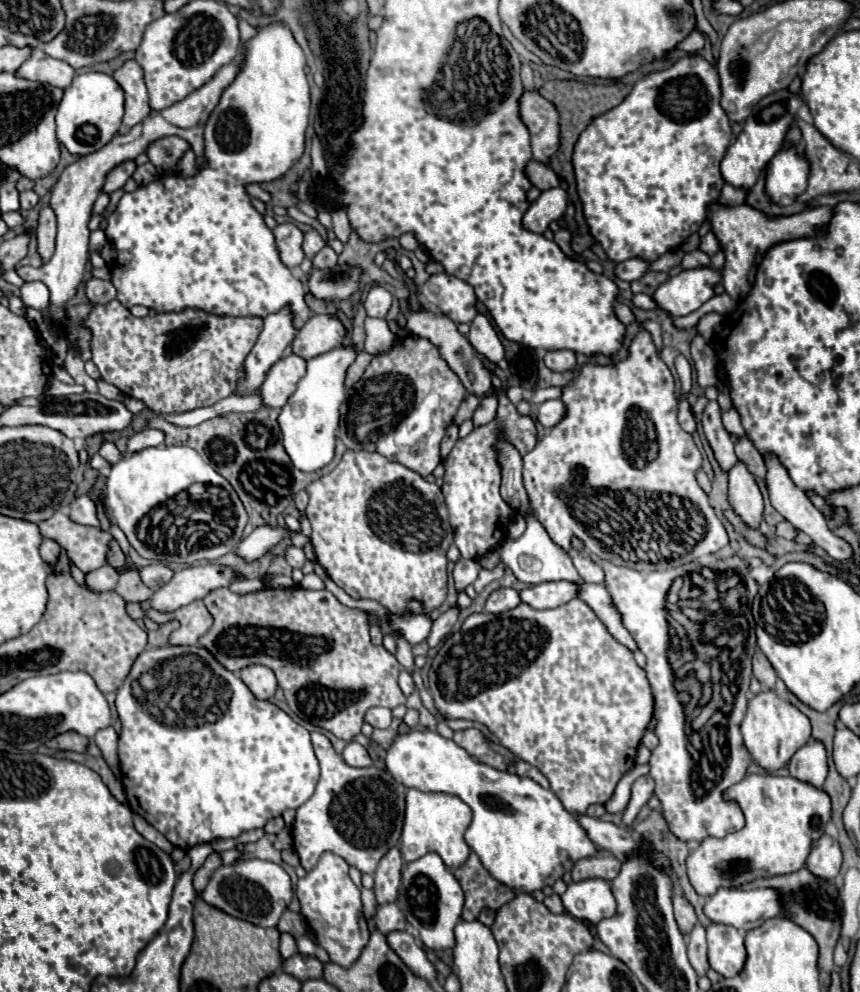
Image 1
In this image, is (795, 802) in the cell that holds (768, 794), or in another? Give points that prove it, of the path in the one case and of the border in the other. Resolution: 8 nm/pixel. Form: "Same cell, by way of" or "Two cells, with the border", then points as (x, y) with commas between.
Same cell, by way of (781, 800)

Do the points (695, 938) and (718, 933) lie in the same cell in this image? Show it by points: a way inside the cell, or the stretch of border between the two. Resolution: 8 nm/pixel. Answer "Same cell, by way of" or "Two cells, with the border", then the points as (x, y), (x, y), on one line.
Two cells, with the border (705, 929), (709, 968)

